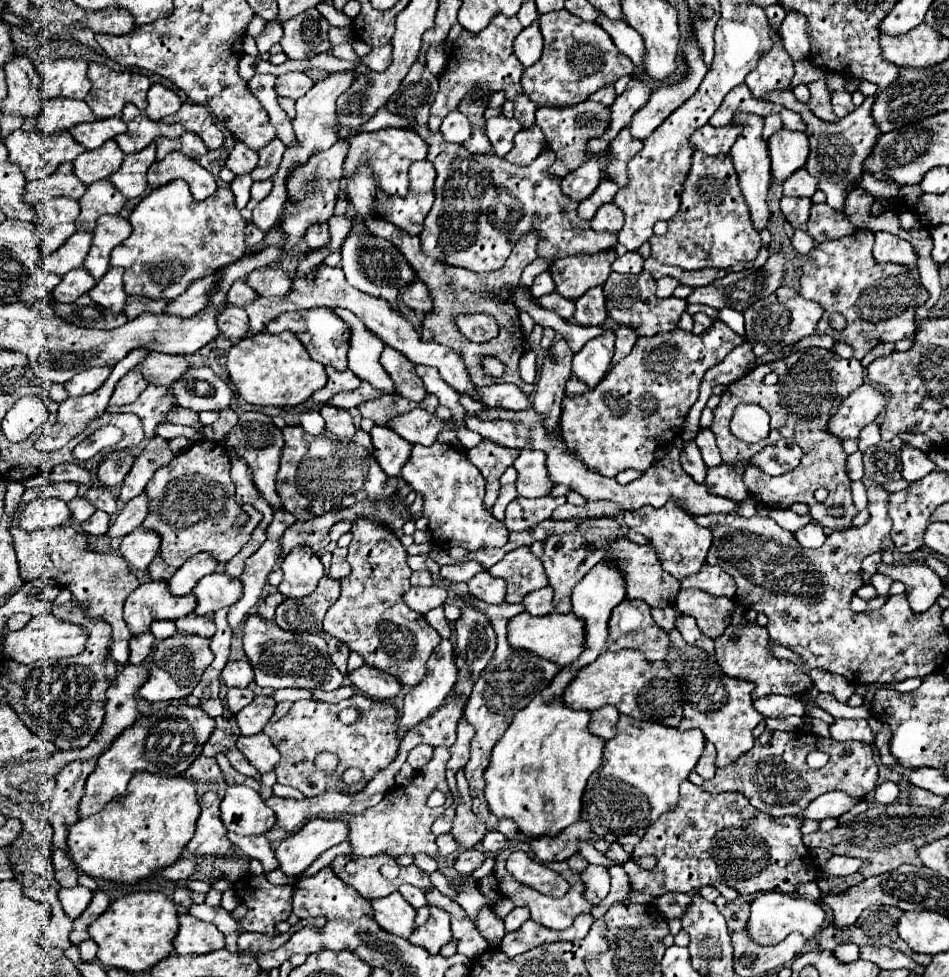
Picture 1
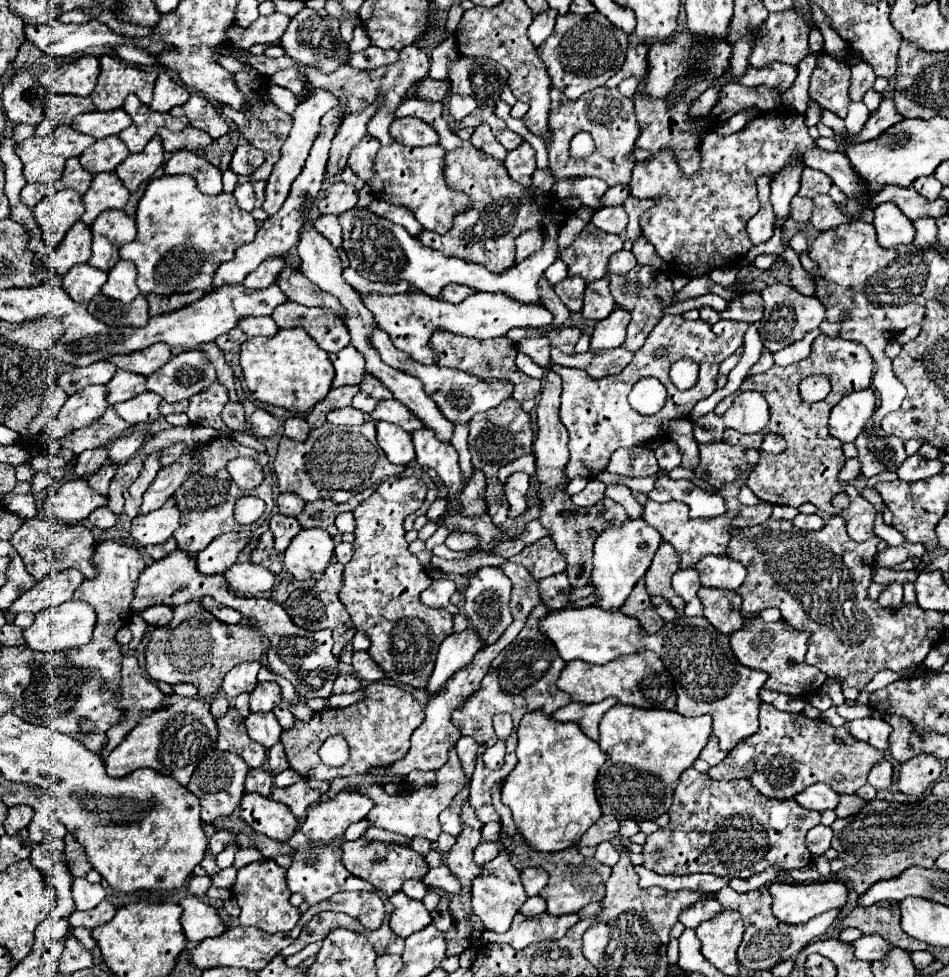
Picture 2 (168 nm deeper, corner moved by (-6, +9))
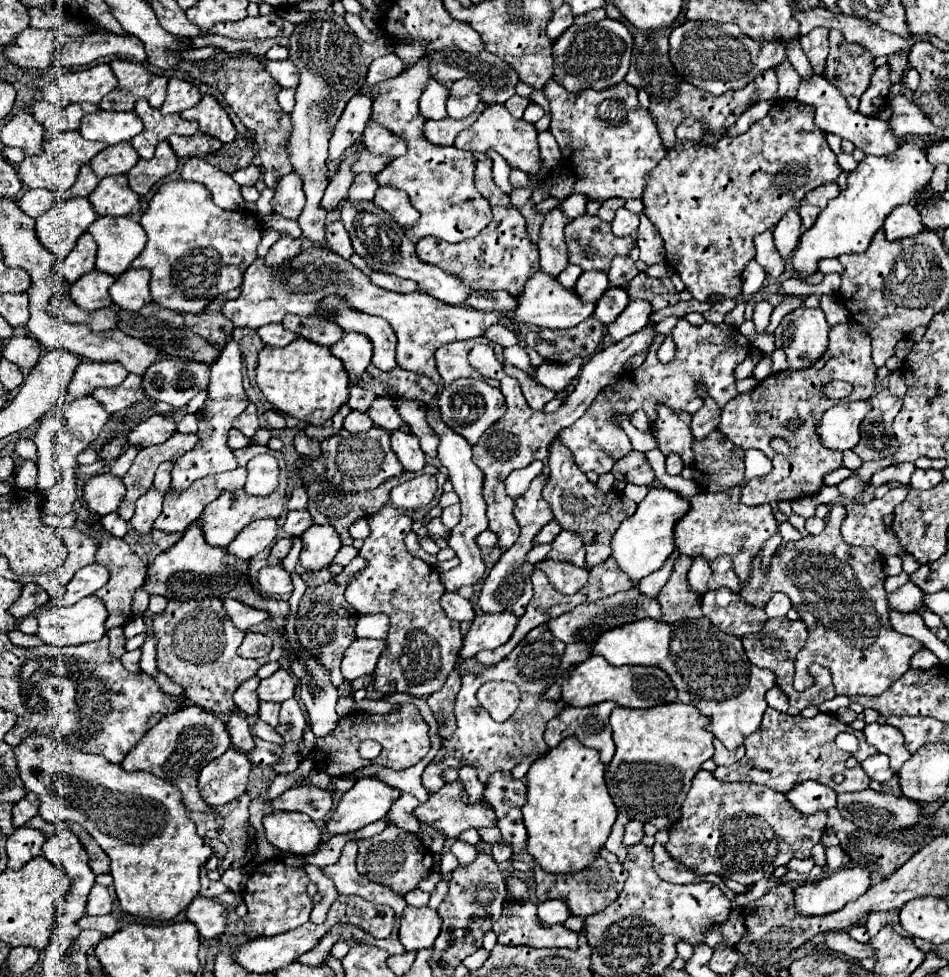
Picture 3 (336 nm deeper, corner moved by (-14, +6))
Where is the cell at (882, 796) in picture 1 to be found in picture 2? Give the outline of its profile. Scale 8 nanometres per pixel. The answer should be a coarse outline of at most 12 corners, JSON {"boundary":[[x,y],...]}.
{"boundary":[[882,758],[868,774],[874,788],[892,784],[892,764]]}

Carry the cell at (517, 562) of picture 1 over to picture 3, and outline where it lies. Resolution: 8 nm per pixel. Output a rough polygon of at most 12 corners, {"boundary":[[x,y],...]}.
{"boundary":[[562,531],[546,559],[584,567],[580,535]]}

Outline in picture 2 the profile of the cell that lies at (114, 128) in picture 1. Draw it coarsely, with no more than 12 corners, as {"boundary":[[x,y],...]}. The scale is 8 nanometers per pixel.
{"boundary":[[120,110],[88,112],[72,128],[94,138],[120,134],[132,124]]}

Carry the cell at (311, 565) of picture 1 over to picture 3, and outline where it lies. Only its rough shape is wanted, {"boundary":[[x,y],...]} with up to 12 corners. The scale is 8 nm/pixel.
{"boundary":[[312,525],[300,537],[300,565],[328,567],[342,547],[330,525]]}

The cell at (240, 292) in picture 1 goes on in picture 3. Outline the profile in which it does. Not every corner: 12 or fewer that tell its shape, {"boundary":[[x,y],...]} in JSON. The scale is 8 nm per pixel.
{"boundary":[[288,235],[270,247],[264,261],[278,267],[302,251],[300,239]]}

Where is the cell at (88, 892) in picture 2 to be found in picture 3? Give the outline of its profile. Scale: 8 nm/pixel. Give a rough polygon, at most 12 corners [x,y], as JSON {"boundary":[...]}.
{"boundary":[[102,885],[88,895],[86,913],[106,915],[112,911],[112,897]]}

